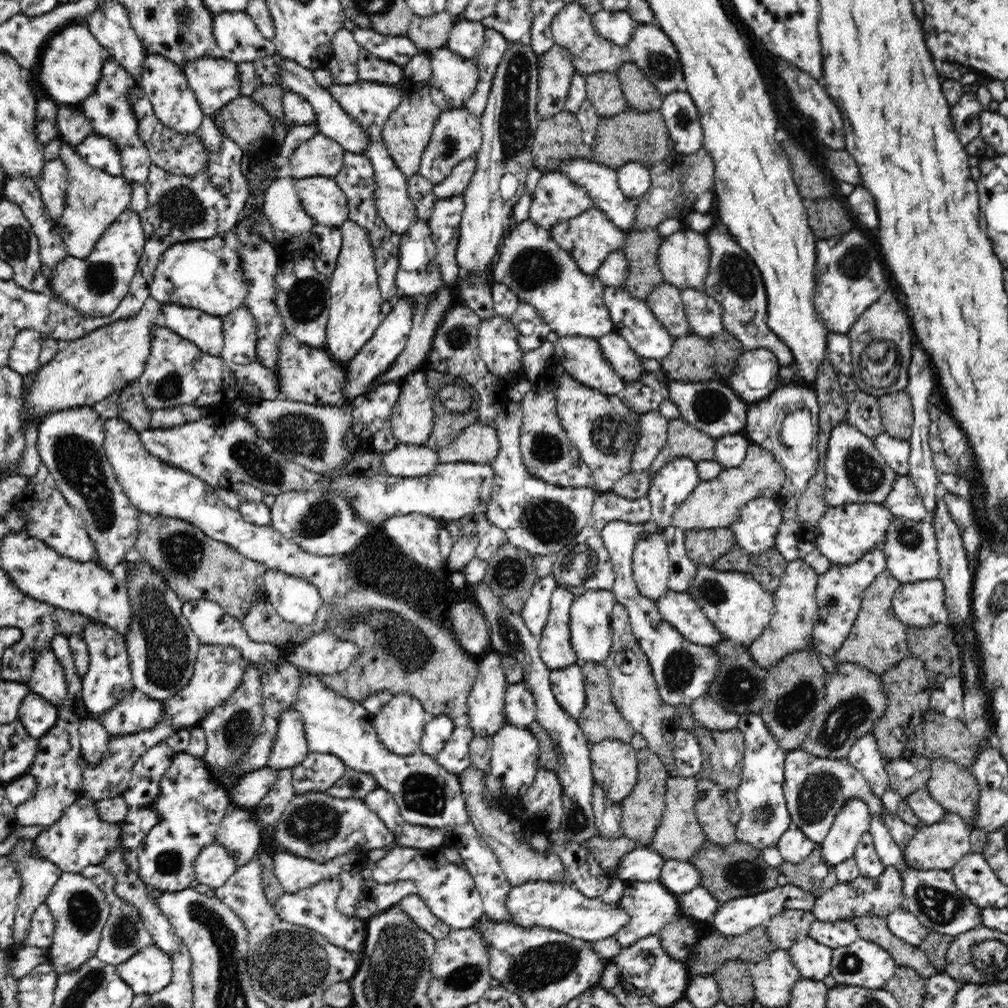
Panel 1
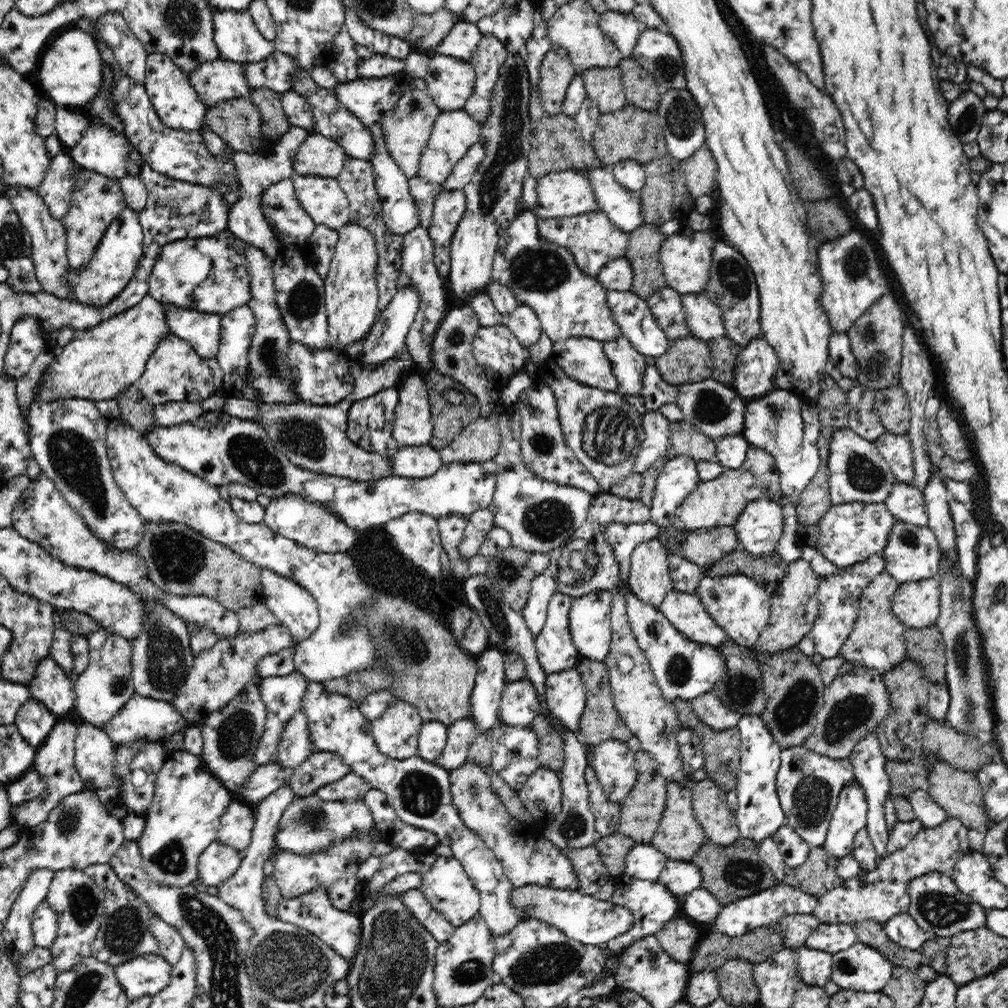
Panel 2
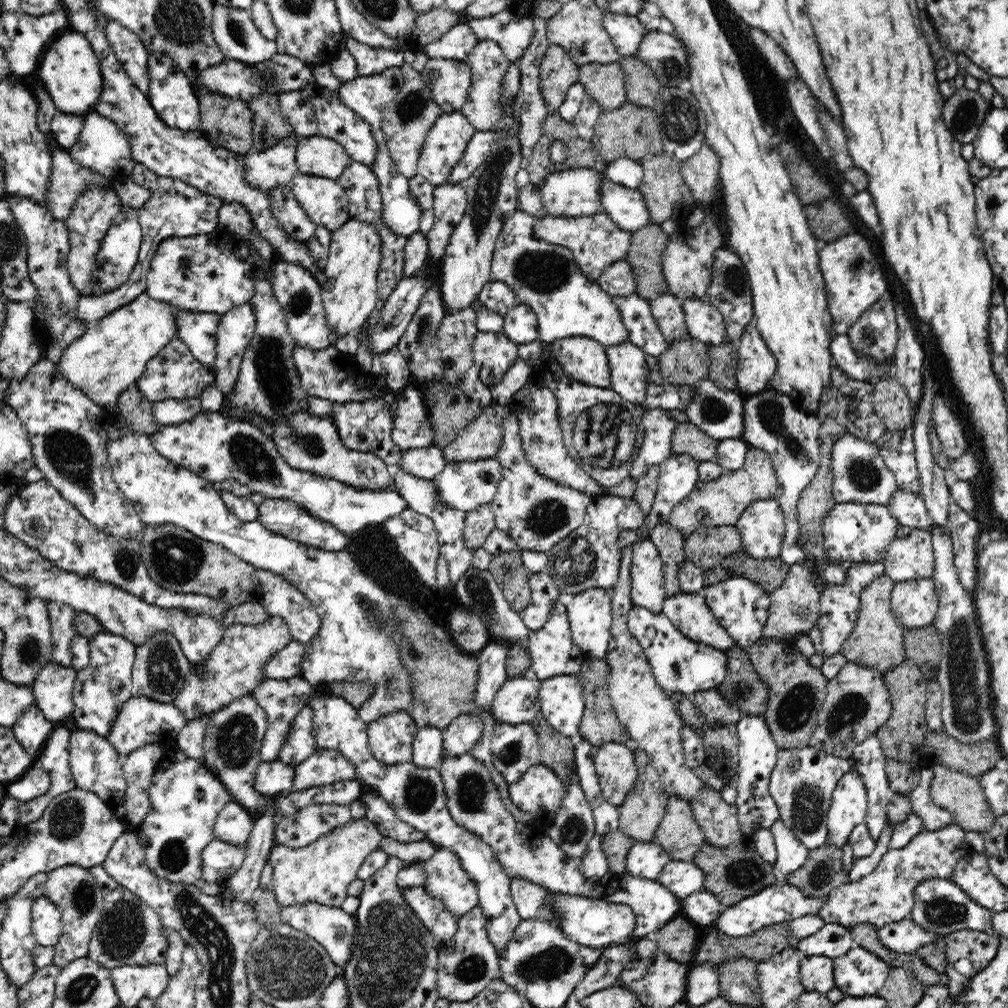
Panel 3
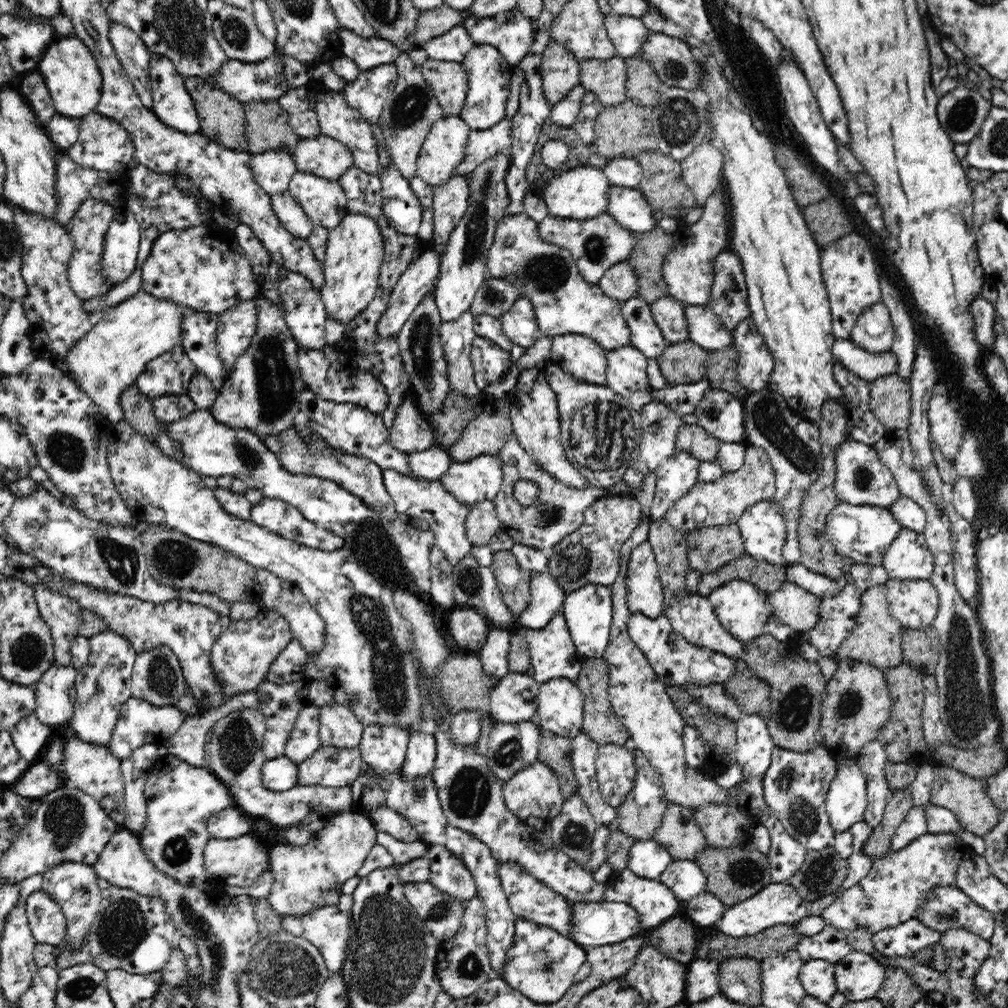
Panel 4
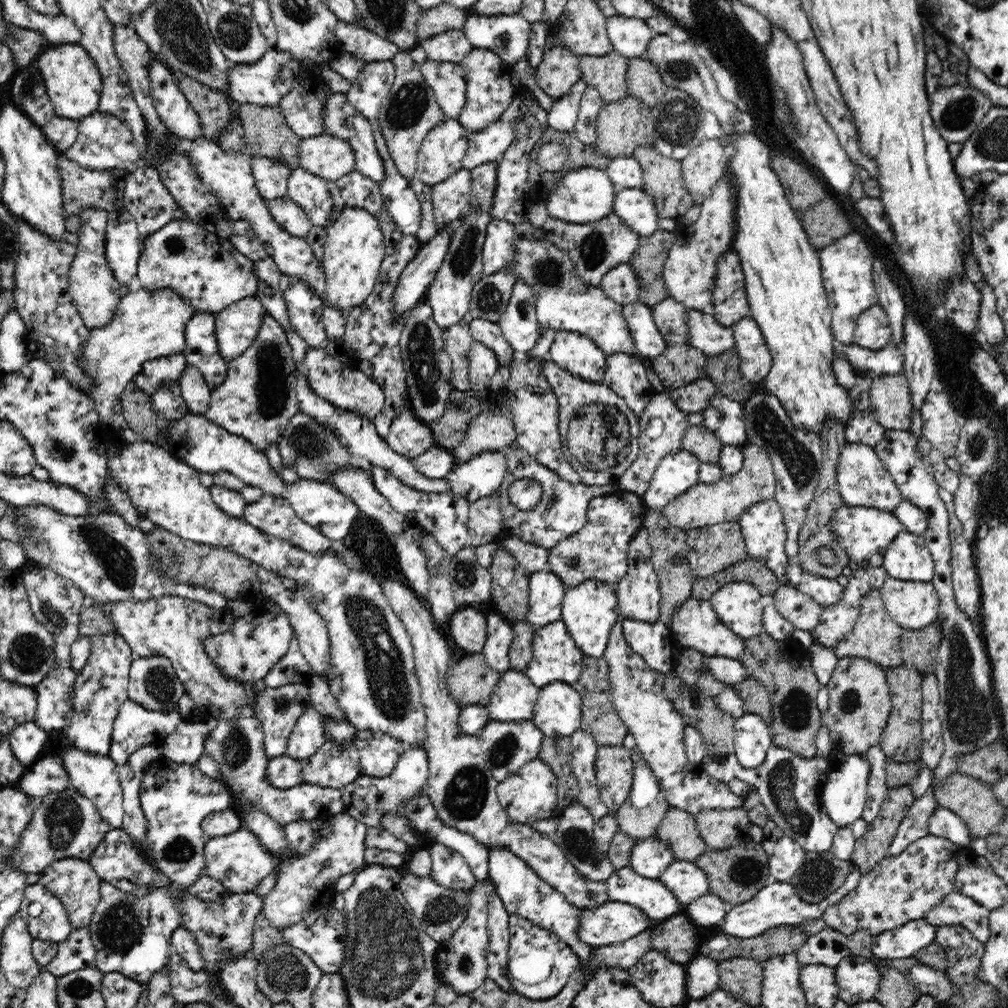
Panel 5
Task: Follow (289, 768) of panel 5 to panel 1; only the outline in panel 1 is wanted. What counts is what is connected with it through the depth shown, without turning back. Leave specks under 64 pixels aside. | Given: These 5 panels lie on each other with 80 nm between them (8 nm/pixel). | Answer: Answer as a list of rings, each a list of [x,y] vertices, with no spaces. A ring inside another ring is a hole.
[[[266,765],[244,774],[232,788],[228,788],[232,805],[246,809],[255,807],[270,790],[274,790],[278,782],[277,772]]]

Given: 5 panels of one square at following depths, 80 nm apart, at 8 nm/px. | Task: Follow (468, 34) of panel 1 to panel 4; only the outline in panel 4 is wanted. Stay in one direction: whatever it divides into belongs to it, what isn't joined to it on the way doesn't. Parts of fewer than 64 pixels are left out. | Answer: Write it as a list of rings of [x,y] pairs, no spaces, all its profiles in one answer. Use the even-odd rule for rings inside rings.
[[[462,25],[448,30],[445,34],[432,38],[421,45],[431,60],[462,63],[475,43]]]

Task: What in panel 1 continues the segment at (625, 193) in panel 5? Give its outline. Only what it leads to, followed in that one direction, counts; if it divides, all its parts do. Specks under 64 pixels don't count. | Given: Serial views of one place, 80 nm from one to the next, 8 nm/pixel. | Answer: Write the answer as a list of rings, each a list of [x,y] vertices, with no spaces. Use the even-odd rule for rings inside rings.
[[[576,158],[560,164],[563,172],[572,182],[586,189],[595,207],[623,231],[633,229],[638,199],[628,198],[619,187],[616,171],[595,161]]]

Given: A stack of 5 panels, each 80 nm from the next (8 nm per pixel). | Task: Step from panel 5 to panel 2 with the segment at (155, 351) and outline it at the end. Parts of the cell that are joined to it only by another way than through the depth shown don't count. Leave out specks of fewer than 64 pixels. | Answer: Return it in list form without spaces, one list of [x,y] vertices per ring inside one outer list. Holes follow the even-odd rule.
[[[146,294],[133,308],[84,330],[48,364],[47,372],[40,378],[37,396],[41,400],[85,398],[95,403],[116,400],[118,394],[142,376],[145,364],[159,342],[170,335],[168,309],[168,306]]]

